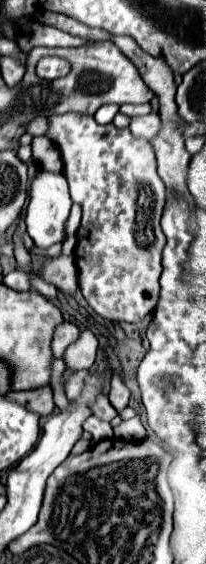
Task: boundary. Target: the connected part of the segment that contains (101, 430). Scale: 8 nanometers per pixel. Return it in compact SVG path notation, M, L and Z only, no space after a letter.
M90 416L86 422L84 422L84 430L90 432L94 436L94 442L100 442L100 440L106 440L106 438L112 438L112 426L96 416Z

